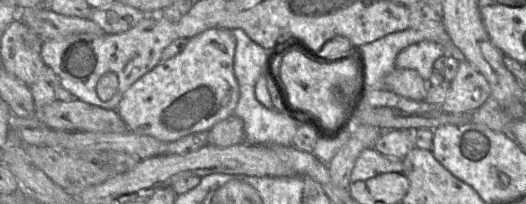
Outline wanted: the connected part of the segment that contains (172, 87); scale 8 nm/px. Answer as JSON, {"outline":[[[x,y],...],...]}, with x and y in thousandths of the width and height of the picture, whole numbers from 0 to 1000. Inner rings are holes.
{"outline":[[[407,132],[359,191],[352,240],[333,279],[304,304],[262,387],[236,461],[222,554],[249,647],[293,672],[319,706],[357,662],[397,642],[409,608],[443,564],[454,485],[454,417],[443,314],[449,196],[433,142]]]}

